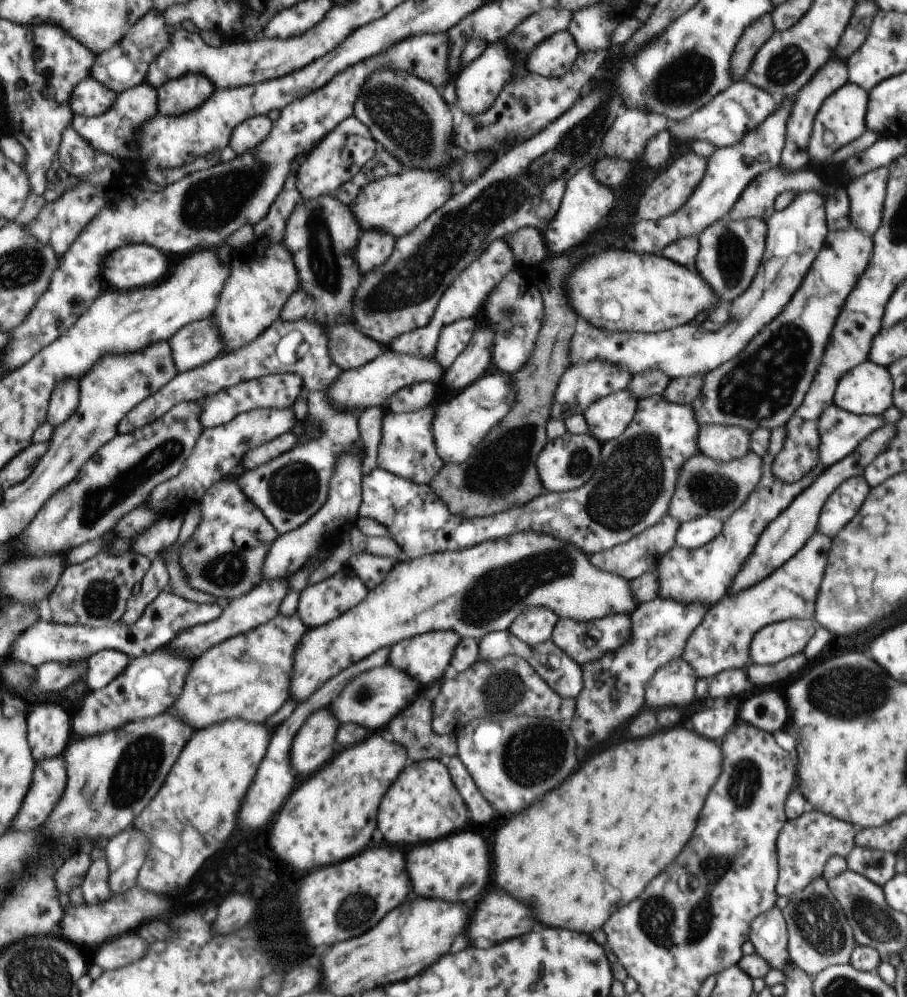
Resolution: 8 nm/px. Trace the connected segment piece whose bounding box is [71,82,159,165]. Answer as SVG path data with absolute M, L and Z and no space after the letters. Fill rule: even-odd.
M144 82L134 88L118 93L117 101L104 114L93 117L75 115L71 125L84 140L89 141L94 150L110 154L125 165L138 159L138 146L136 146L134 136L138 134L140 126L144 122L152 120L158 113L157 90Z

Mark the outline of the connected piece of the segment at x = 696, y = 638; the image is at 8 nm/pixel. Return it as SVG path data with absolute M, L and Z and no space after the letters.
M814 532L812 538L780 568L758 584L730 596L709 607L704 620L690 634L682 660L688 662L697 679L712 680L722 671L746 670L752 664L750 645L754 634L764 626L786 619L813 619L815 602L828 566L831 538Z

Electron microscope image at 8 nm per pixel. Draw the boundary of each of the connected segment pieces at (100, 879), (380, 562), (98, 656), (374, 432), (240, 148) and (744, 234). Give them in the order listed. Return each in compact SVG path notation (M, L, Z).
M105 858L92 861L82 881L82 894L86 904L98 904L113 896L108 888L109 866Z
M366 552L353 553L348 560L349 566L366 584L366 588L374 588L376 584L380 584L382 578L388 574L388 570L394 564L394 560L390 557L377 556Z
M106 649L94 653L88 659L88 672L86 672L86 684L88 690L96 692L108 686L118 674L124 672L124 668L131 661L127 654L114 649Z
M380 406L366 408L358 420L358 432L366 455L362 460L362 477L370 474L377 466L378 445L381 440L381 424L384 410Z
M256 115L248 118L234 128L230 139L230 148L238 156L252 152L268 138L272 125L273 120L268 115Z
M728 216L717 220L697 236L699 246L694 269L708 282L720 302L736 300L746 292L758 272L767 239L767 222L749 218L735 221Z

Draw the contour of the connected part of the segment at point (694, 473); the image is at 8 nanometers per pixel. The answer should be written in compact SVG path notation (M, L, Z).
M749 451L746 456L730 462L716 462L702 453L692 456L678 470L678 480L676 480L676 488L674 488L676 492L668 504L668 514L679 523L699 516L711 516L724 522L738 508L742 508L742 504L748 500L748 496L760 482L762 463L761 457L752 451Z

